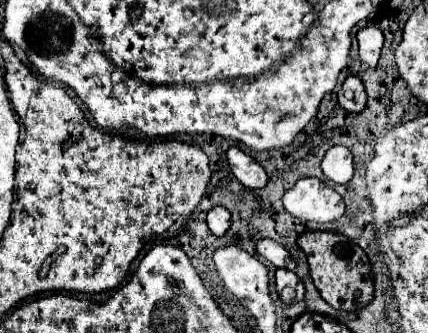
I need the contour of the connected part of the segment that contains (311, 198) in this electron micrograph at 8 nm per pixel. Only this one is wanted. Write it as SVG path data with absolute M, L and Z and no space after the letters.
M304 177L282 197L284 209L300 221L328 223L344 213L344 199L320 179Z

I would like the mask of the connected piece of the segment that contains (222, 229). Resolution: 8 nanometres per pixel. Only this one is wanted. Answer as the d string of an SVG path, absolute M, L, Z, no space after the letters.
M214 207L208 211L208 229L212 231L212 235L222 237L228 229L230 229L230 213L224 207Z

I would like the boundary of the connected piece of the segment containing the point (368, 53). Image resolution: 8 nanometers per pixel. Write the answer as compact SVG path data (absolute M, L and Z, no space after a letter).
M370 25L362 31L358 31L358 45L360 45L360 59L362 63L366 63L368 67L376 67L378 65L378 57L380 57L380 49L384 45L384 35L378 27Z

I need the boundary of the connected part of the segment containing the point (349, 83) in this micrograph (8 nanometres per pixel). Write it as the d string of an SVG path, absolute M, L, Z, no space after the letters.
M352 75L344 81L342 89L338 91L338 103L348 113L360 113L366 107L366 91L360 77Z

